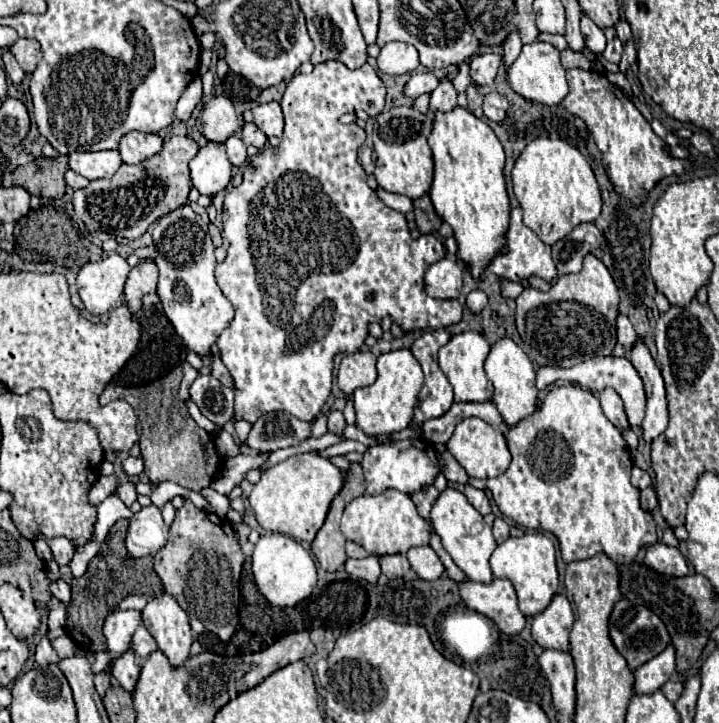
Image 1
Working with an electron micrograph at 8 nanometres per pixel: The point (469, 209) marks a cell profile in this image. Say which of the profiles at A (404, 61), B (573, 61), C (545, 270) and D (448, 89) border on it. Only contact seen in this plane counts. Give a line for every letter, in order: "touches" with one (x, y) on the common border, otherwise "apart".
A: apart
B: apart
C: touches (503, 240)
D: touches (442, 110)

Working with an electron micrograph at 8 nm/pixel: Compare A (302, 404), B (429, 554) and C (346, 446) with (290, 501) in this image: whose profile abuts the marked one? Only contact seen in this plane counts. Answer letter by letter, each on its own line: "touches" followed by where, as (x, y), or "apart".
A: apart
B: apart
C: touches (322, 455)

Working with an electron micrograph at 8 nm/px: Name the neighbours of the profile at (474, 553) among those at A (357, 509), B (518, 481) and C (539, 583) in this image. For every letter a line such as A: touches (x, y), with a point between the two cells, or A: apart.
A: touches (431, 525)
B: apart
C: touches (489, 563)

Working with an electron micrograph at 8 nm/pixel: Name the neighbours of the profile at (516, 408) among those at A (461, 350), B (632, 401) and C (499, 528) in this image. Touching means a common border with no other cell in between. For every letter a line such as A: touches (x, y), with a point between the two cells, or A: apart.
A: touches (486, 374)
B: touches (535, 380)
C: apart

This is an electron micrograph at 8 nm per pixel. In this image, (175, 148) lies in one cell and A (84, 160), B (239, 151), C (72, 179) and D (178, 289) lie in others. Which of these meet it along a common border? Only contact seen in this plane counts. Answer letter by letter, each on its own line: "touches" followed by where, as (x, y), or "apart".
A: touches (108, 177)
B: apart
C: touches (83, 187)
D: touches (168, 212)

